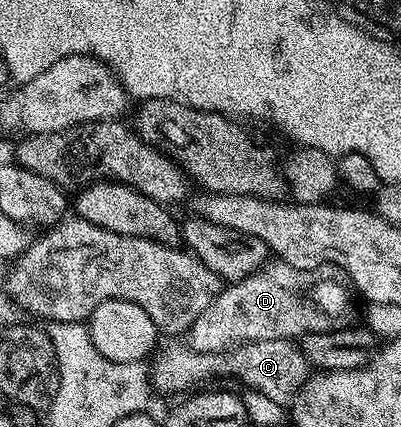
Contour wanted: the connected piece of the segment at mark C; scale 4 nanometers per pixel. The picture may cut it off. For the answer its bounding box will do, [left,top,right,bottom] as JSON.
[149,339,309,406]

